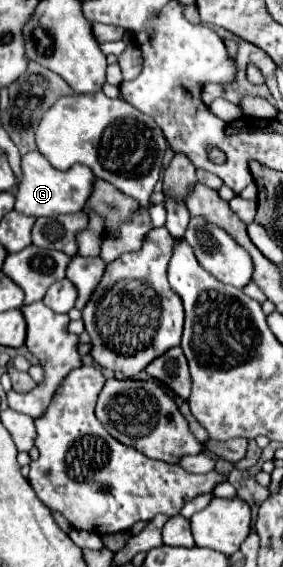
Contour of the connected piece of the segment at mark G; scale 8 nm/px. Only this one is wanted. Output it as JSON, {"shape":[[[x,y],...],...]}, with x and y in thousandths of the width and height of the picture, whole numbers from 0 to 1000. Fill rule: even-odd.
{"shape":[[[99,268],[78,279],[78,303],[85,314],[57,335],[57,363],[85,381],[191,381],[191,377],[254,377],[283,374],[304,363],[311,346],[325,342],[332,307],[297,289],[261,289],[240,300],[198,300],[141,268]]]}

